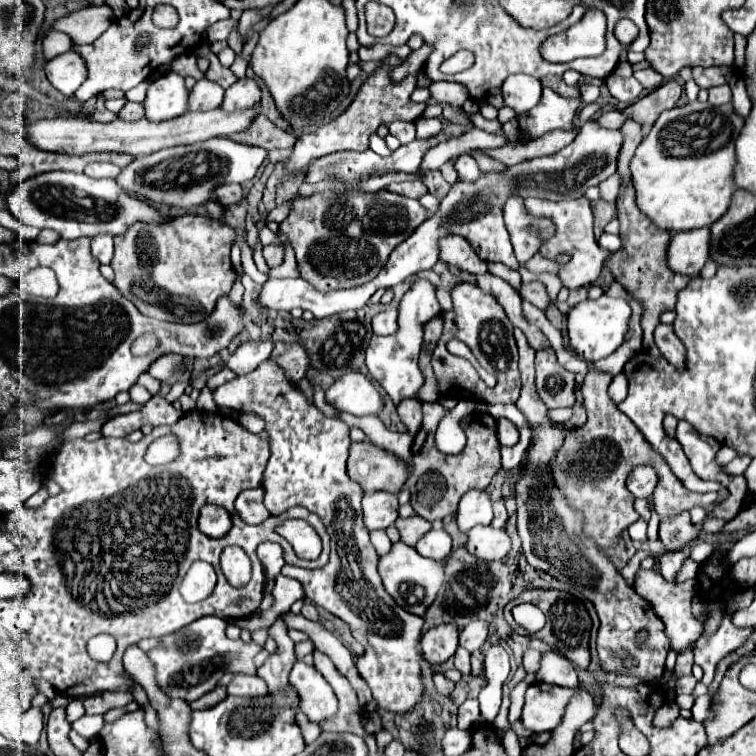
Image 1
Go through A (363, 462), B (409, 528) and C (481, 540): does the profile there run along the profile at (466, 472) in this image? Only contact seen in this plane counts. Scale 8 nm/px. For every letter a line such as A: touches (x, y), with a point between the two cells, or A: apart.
A: touches (409, 473)
B: touches (421, 516)
C: apart

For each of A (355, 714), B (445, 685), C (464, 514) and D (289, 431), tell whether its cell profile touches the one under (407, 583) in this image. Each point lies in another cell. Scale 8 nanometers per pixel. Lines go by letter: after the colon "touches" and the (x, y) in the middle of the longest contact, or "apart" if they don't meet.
A: apart
B: apart
C: apart
D: touches (390, 594)

